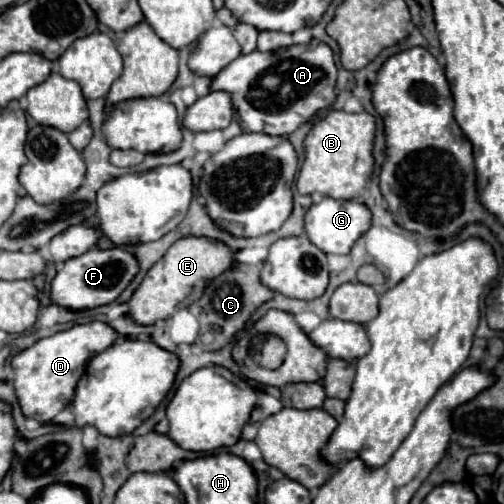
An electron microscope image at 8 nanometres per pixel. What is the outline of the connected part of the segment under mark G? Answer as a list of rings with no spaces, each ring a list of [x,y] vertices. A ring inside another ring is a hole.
[[[323,198],[319,204],[313,204],[305,216],[305,232],[309,240],[327,254],[349,254],[353,244],[371,228],[371,212],[363,202],[357,200],[337,200],[337,198]]]

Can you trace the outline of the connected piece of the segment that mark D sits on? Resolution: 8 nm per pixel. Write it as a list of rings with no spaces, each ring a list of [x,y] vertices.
[[[89,322],[57,332],[49,338],[41,338],[31,348],[19,352],[13,358],[13,368],[15,368],[13,386],[23,414],[39,422],[51,422],[63,408],[67,408],[73,402],[77,382],[83,376],[87,362],[95,354],[113,346],[117,338],[119,334],[109,324]]]

